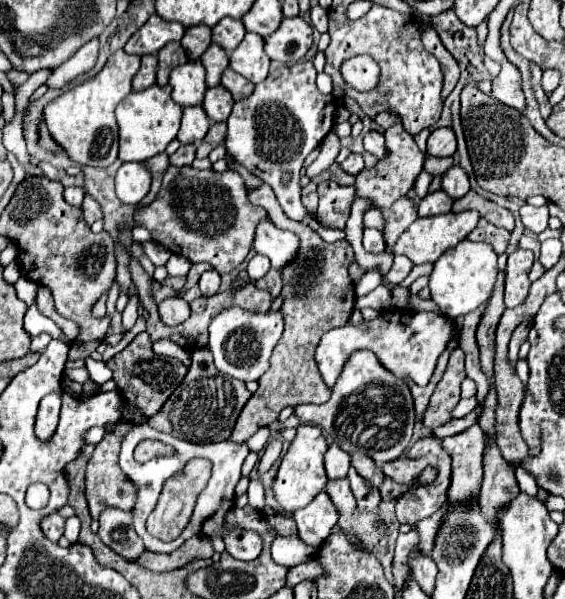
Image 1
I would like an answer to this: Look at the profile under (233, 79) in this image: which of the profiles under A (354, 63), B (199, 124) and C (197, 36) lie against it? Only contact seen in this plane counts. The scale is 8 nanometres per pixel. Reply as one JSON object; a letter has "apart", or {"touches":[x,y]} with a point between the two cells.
{"A":"apart","B":"apart","C":"apart"}

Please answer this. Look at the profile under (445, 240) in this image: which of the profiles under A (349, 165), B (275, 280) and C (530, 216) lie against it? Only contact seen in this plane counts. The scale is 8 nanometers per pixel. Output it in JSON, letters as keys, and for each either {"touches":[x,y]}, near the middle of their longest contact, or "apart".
{"A":"apart","B":"apart","C":"apart"}

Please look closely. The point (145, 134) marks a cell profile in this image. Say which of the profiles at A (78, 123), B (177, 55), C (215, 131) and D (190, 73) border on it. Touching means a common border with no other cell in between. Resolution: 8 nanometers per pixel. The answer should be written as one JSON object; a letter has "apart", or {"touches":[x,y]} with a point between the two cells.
{"A":{"touches":[116,122]},"B":{"touches":[161,85]},"C":"apart","D":{"touches":[173,98]}}

